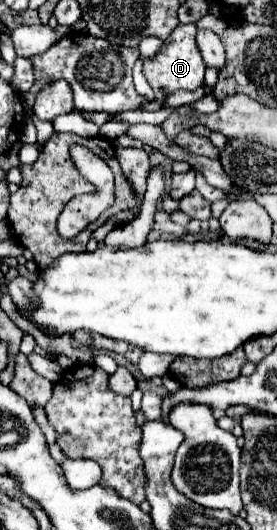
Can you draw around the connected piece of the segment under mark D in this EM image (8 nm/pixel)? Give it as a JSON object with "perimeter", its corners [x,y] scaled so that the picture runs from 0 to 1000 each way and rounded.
{"perimeter":[[[643,47],[621,66],[592,77],[578,96],[556,108],[520,111],[513,138],[527,142],[534,157],[556,168],[563,191],[592,191],[592,183],[635,168],[679,168],[700,172],[722,160],[736,160],[736,119],[722,108],[722,92],[708,85],[708,47]]]}

